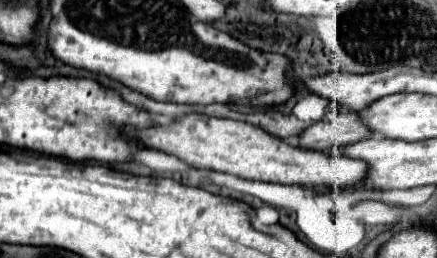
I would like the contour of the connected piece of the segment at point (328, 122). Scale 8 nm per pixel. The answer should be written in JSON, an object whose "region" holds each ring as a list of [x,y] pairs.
{"region":[[[330,111],[322,121],[314,123],[300,135],[298,145],[316,151],[330,151],[330,147],[346,147],[370,135],[372,131],[362,123],[362,119],[358,119],[358,113]]]}

